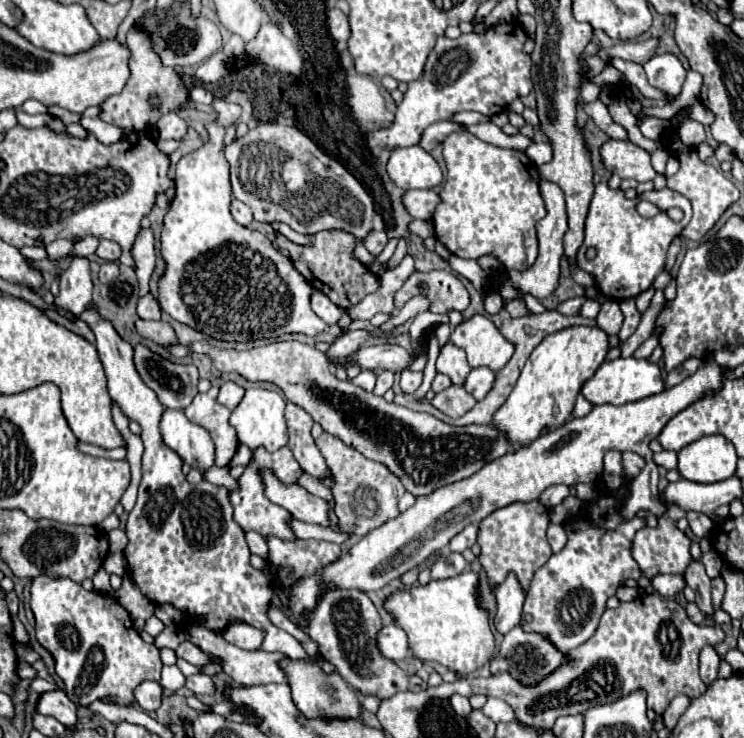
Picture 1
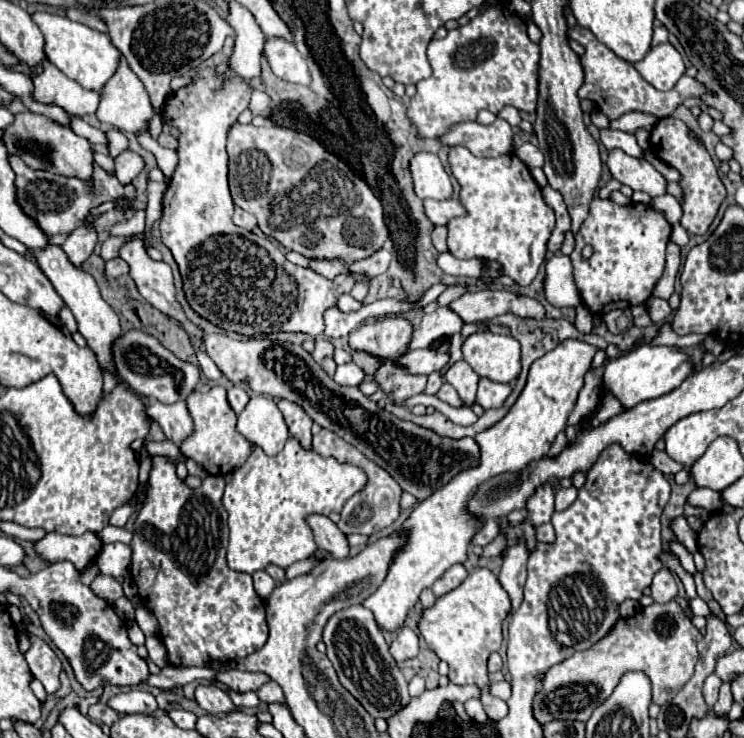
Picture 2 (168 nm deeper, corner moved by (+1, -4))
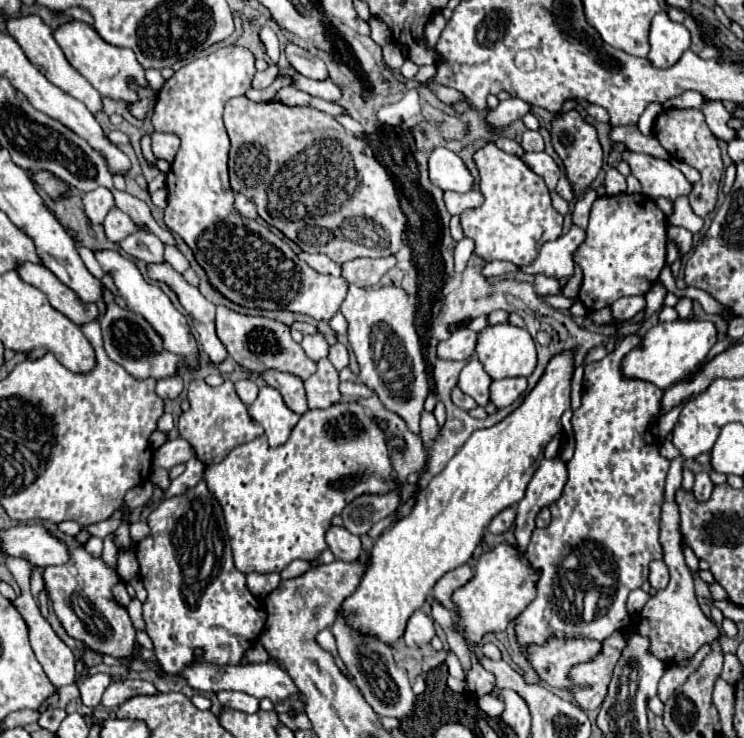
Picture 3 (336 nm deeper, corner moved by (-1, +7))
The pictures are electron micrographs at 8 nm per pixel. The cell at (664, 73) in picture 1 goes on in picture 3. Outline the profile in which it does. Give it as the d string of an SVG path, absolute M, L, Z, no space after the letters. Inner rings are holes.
M661 10L651 22L649 42L651 50L647 60L655 68L669 68L669 64L675 64L681 58L681 52L689 50L691 38L689 30L683 24L671 22L667 12Z

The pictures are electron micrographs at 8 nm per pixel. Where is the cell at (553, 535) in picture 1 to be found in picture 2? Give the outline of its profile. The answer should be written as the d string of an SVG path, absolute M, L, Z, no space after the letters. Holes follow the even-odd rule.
M545 523L545 525L537 527L535 537L537 537L537 541L541 541L541 543L553 543L553 541L555 541L555 529L551 527L551 523Z

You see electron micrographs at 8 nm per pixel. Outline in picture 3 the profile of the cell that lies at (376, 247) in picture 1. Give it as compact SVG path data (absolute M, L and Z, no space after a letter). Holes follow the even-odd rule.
M387 256L387 258L357 258L351 262L343 264L343 278L349 284L367 288L367 286L375 286L381 276L395 266L395 256Z

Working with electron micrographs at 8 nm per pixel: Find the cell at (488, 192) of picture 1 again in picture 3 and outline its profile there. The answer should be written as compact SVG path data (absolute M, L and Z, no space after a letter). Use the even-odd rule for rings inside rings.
M487 142L483 148L479 148L473 154L473 162L479 172L479 190L481 190L485 202L481 204L479 210L465 210L459 216L463 234L475 242L473 252L479 258L483 258L485 262L505 260L505 262L513 262L517 266L529 266L537 258L541 244L559 238L561 230L563 230L563 216L553 208L549 188L545 186L541 176L537 176L529 166L523 164L523 160L519 156L499 150L495 146L495 142Z

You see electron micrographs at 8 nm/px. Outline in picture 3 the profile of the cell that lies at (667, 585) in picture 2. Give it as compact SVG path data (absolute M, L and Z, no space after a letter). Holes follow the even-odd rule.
M653 560L653 564L649 564L649 582L655 590L663 590L669 584L669 568L663 560Z

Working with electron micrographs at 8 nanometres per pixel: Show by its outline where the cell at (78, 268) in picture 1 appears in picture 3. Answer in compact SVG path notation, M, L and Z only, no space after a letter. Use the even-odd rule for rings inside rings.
M97 188L83 196L83 210L89 224L103 224L109 208L113 208L113 196L107 188Z

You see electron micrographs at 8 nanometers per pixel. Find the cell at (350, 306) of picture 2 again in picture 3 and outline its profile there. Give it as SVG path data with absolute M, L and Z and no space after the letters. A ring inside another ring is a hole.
M351 284L341 314L349 324L349 344L361 366L357 382L373 388L387 410L399 414L413 432L419 432L419 414L429 392L429 378L415 328L415 308L409 304L407 292L395 286L365 290Z

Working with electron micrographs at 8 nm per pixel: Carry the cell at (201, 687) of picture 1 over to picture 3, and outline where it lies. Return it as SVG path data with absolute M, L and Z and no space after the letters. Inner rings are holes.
M217 692L217 698L223 706L233 708L233 710L241 710L241 712L257 712L259 708L259 700L245 694L245 692Z

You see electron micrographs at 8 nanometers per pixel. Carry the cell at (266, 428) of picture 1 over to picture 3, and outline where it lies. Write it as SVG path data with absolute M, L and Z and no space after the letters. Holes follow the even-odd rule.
M271 386L259 388L257 400L249 406L249 416L265 428L271 446L285 444L293 426L299 422L299 414L291 412L281 394Z

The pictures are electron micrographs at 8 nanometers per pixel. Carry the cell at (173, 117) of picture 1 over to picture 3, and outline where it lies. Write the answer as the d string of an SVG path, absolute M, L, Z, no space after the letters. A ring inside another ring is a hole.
M153 132L151 140L153 140L155 158L165 158L165 160L173 162L173 158L179 150L179 138L173 134L165 134L165 132Z

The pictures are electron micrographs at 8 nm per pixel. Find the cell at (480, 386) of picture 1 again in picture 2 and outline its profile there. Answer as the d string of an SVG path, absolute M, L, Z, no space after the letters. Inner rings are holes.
M481 379L479 381L479 391L477 391L477 403L483 409L497 409L505 403L505 399L511 395L513 387L507 383L491 383L491 379Z

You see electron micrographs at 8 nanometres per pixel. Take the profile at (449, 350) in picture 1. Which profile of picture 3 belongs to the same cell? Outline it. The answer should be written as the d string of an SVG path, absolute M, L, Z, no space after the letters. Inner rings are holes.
M473 356L459 374L459 388L479 406L485 406L489 402L489 384L489 374L483 370L483 364Z

